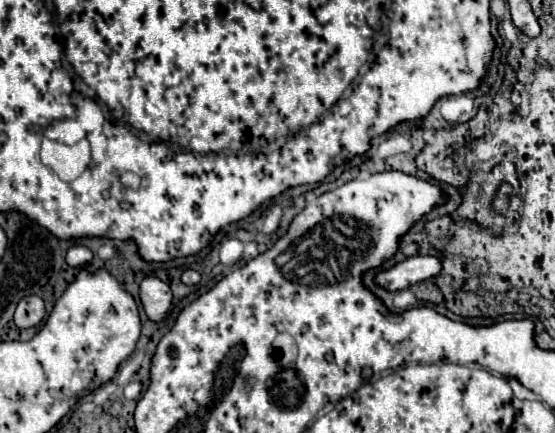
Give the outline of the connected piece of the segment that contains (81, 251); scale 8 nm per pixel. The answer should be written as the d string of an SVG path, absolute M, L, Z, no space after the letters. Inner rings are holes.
M72 246L66 254L66 262L72 266L72 268L80 268L80 266L88 266L92 264L92 252L86 248L86 246Z

